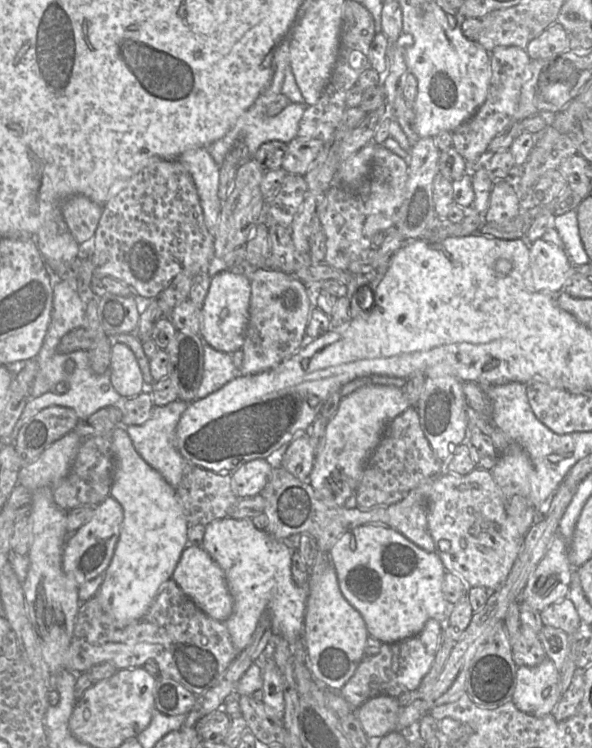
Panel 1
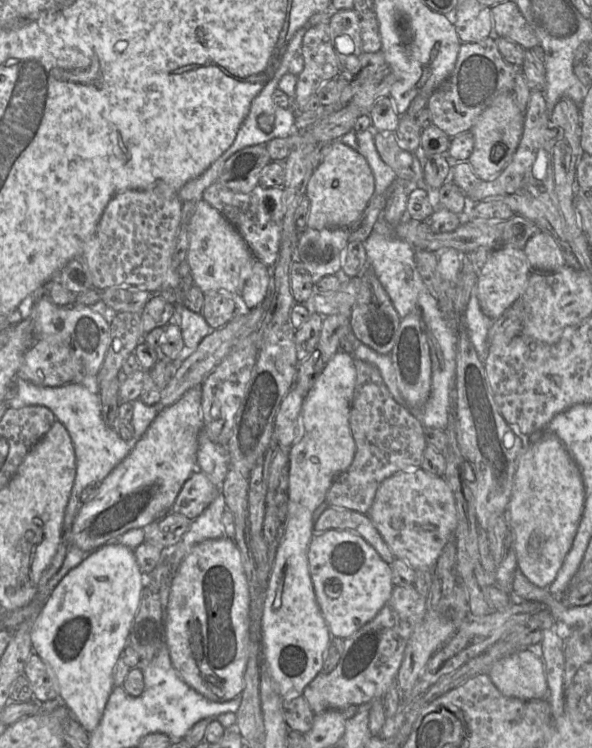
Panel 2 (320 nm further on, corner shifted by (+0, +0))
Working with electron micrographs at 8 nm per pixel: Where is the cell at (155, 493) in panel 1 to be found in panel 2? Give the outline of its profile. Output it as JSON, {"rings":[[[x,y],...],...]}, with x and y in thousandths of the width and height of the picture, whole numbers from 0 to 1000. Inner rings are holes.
{"rings":[[[198,725],[182,726],[157,737],[108,770],[57,826],[52,844],[56,870],[96,908],[101,939],[149,979],[169,967],[191,922],[194,890],[218,858],[220,841],[236,809],[242,786],[243,769],[230,750],[226,734]]]}

